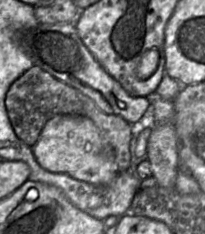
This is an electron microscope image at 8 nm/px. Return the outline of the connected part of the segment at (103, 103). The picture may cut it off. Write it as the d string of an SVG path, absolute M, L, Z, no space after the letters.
M72 23L42 24L20 32L20 47L32 62L56 79L90 97L107 114L122 117L130 124L137 122L150 105L153 96L131 96L101 66L88 50Z

